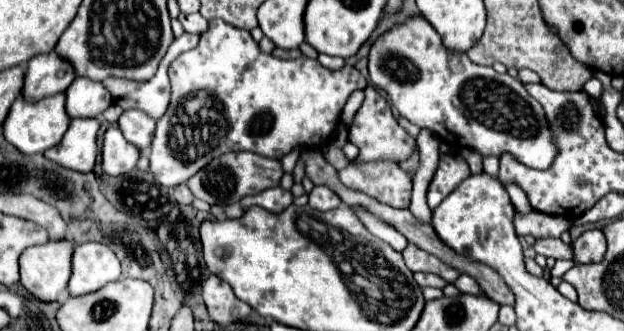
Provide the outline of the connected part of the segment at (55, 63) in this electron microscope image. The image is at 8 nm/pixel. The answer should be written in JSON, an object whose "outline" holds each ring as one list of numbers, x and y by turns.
{"outline":[[57,53,37,55,25,67,25,81,21,97,27,101,41,101,59,91,65,91,75,79,73,67]]}

